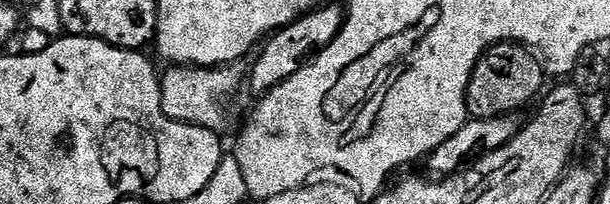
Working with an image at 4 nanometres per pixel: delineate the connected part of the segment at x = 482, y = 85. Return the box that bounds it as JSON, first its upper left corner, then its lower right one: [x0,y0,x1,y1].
[467,41,546,119]

